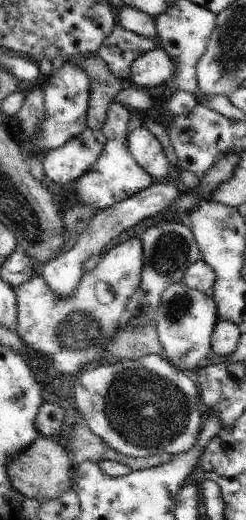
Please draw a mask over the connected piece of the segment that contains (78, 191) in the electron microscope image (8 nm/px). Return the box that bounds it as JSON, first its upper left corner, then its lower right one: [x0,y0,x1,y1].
[73,103,154,213]

